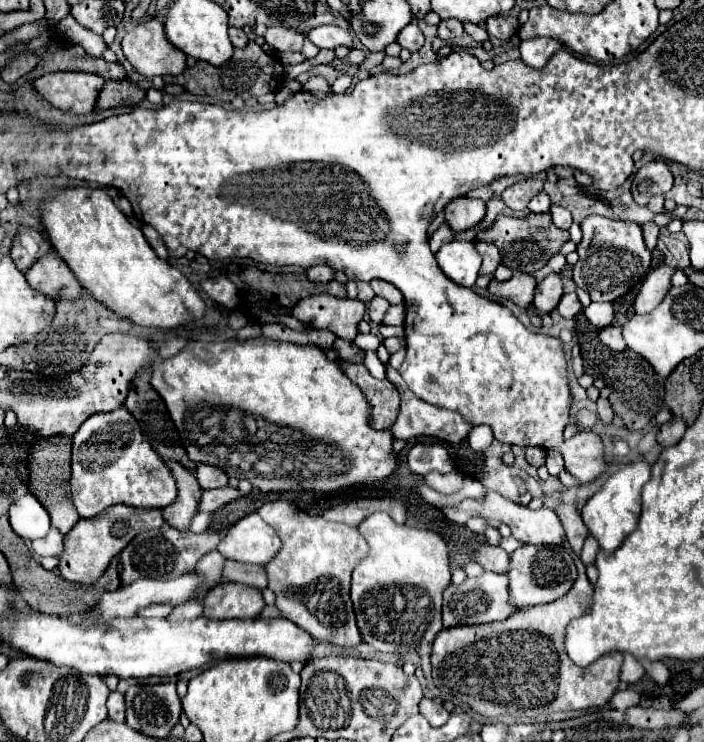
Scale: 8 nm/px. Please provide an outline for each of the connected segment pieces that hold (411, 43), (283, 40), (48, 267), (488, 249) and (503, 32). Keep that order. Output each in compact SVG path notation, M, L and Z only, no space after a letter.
M410 23L410 25L406 25L406 27L400 31L398 43L400 43L400 47L404 47L404 49L408 49L408 51L418 51L418 49L424 45L424 35L422 35L422 31L418 29L418 25Z
M270 27L264 39L276 51L300 51L304 35L292 29L284 29L284 27Z
M48 253L40 257L28 271L26 281L32 289L44 293L52 301L70 301L82 297L82 285L76 281L74 273L68 269L68 265L58 257L58 253Z
M476 241L476 249L478 249L478 253L484 259L482 267L480 267L480 275L492 275L496 271L496 267L500 265L500 253L498 253L496 245Z
M490 17L486 21L486 31L496 39L510 39L518 31L520 23L516 17Z

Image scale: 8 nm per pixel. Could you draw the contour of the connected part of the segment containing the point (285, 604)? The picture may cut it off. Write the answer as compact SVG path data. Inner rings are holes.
M270 501L262 505L258 513L282 539L282 551L266 565L268 587L276 593L276 607L282 615L316 641L340 647L360 645L362 635L350 601L350 575L366 553L360 533L344 523L308 515L288 501Z

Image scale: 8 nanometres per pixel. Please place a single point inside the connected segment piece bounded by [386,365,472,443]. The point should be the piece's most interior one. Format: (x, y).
(416, 418)

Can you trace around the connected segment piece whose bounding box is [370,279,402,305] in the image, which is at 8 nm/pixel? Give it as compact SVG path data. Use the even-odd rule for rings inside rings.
M374 279L370 285L372 285L374 293L388 299L390 305L402 305L402 293L394 285L390 285L390 283L382 281L382 279Z

